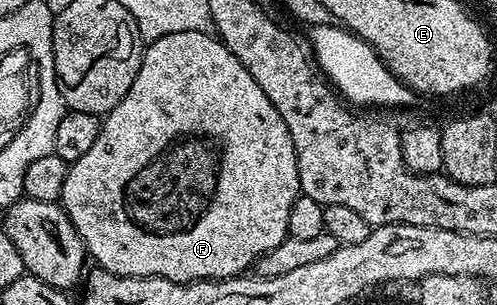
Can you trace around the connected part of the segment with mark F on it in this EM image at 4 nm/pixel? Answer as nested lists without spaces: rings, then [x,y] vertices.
[[[181,31],[150,42],[143,50],[141,67],[137,71],[137,79],[133,79],[133,87],[129,87],[125,99],[121,99],[121,103],[117,103],[117,107],[113,107],[113,111],[106,114],[102,122],[92,149],[86,155],[81,155],[81,159],[68,164],[61,198],[64,211],[69,215],[73,227],[77,227],[90,260],[98,268],[116,273],[118,277],[164,277],[184,283],[223,281],[227,277],[246,274],[250,270],[247,268],[250,265],[252,268],[261,255],[273,251],[277,243],[288,237],[289,211],[301,196],[297,155],[289,127],[285,127],[285,119],[277,115],[277,107],[269,103],[269,95],[257,87],[257,79],[253,79],[253,75],[241,67],[237,55],[233,55],[233,51],[229,51],[218,36],[210,32]]]

